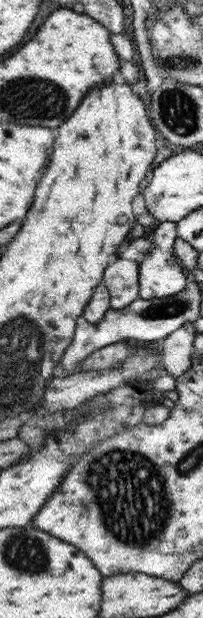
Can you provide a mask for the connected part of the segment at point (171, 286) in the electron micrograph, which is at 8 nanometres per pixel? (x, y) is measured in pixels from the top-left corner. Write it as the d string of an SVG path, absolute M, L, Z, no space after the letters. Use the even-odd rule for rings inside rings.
M162 221L154 229L152 248L140 261L139 298L171 298L186 288L186 277L174 255L174 241L177 238L176 223Z

